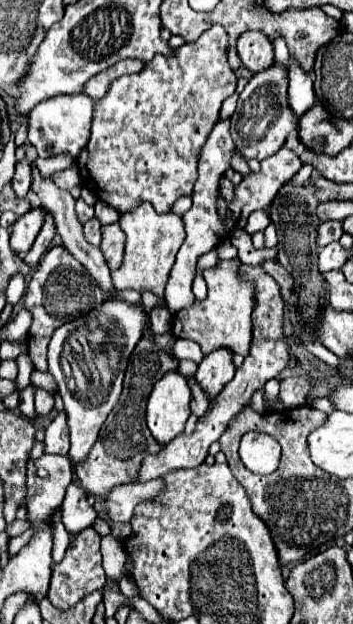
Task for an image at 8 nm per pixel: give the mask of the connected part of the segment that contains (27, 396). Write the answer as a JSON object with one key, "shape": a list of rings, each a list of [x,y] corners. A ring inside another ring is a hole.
{"shape":[[[29,385],[26,389],[19,393],[20,411],[32,421],[36,419],[37,415],[34,407],[34,394],[36,389],[37,387]]]}

